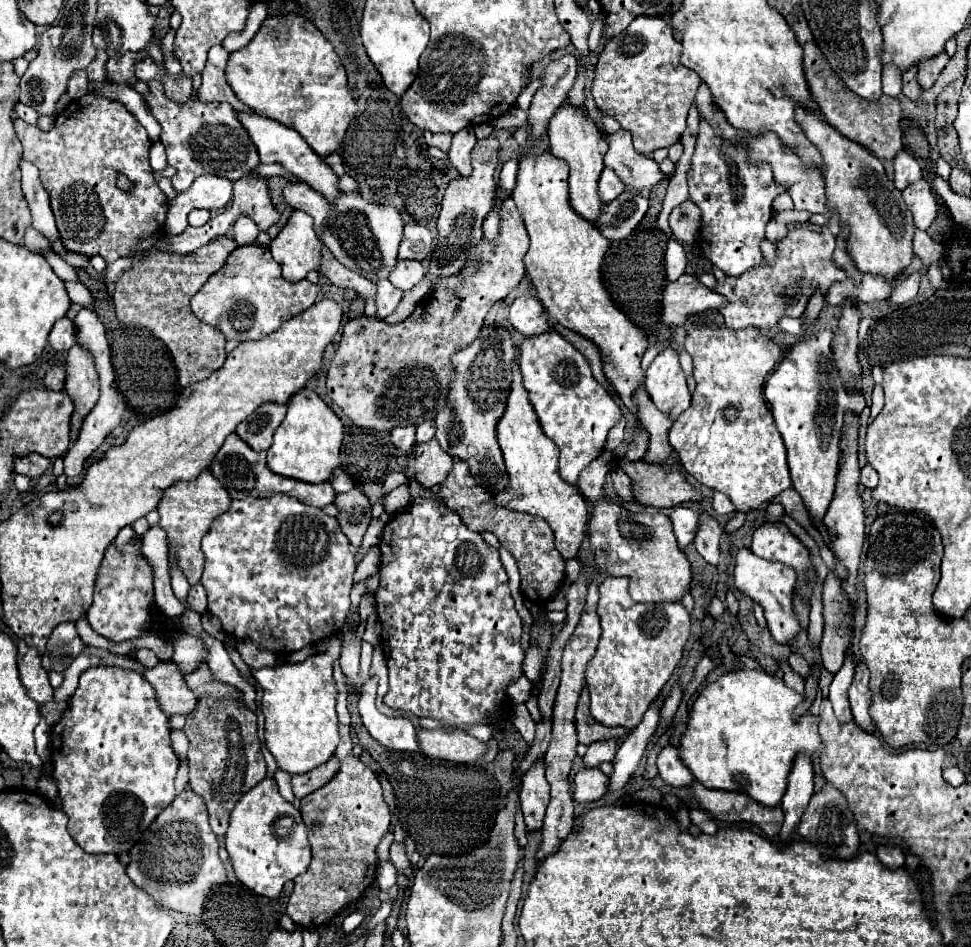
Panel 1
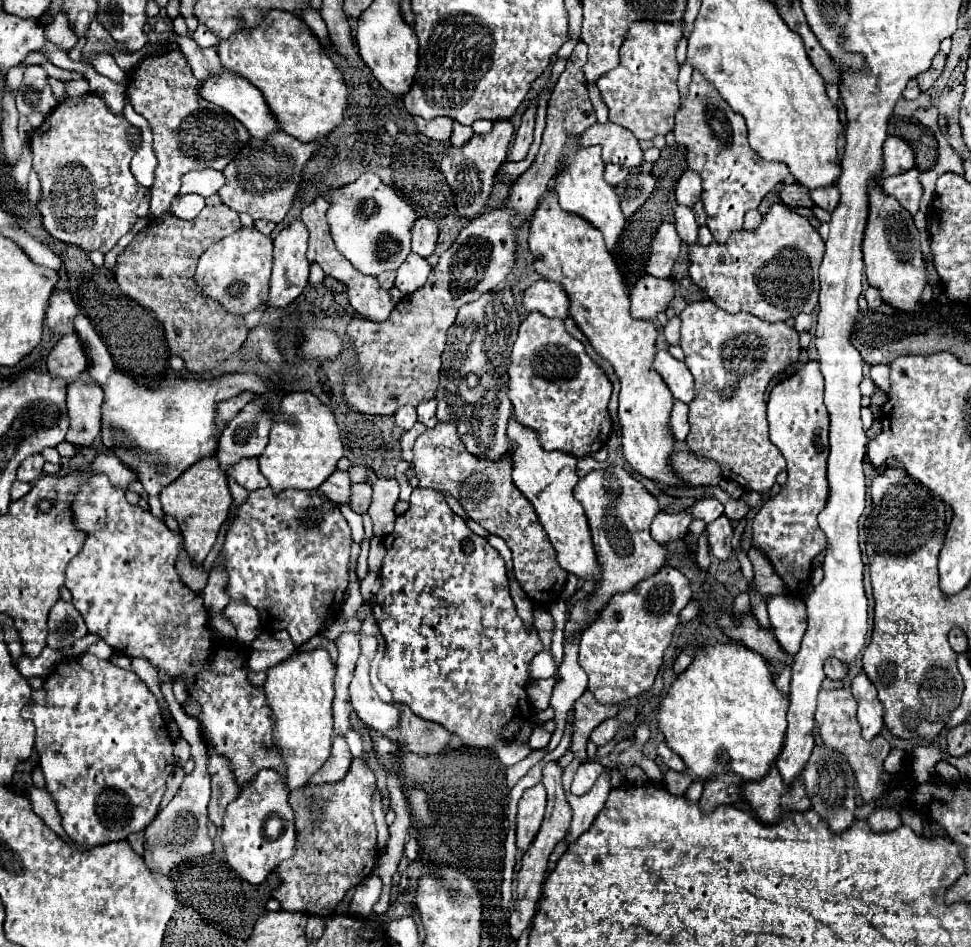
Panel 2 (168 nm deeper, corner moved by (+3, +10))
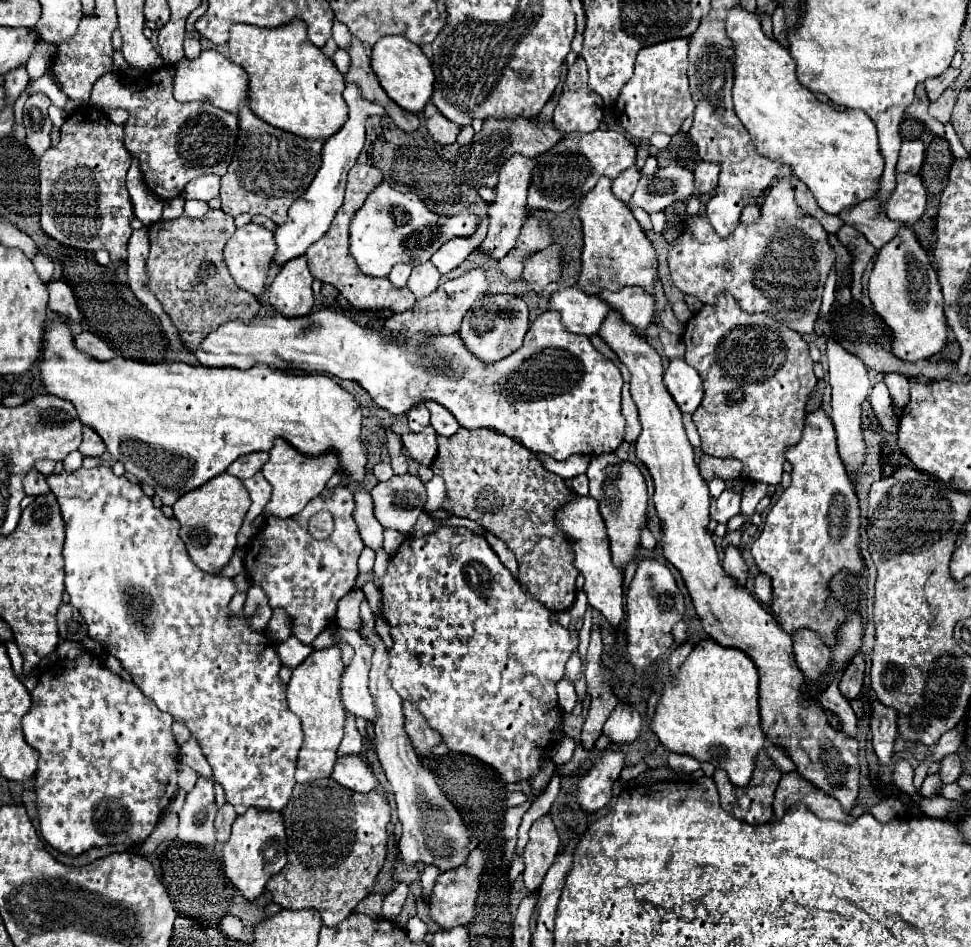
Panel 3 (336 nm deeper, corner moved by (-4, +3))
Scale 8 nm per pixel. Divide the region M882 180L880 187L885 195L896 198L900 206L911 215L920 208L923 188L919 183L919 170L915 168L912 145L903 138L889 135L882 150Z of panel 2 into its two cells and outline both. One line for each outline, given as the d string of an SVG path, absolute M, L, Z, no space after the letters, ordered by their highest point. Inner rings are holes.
M889 135L883 146L882 161L882 177L905 173L915 167L913 146L901 137Z
M912 168L905 173L882 177L880 187L885 195L896 198L900 206L911 215L915 215L920 208L923 188L919 183L919 170Z

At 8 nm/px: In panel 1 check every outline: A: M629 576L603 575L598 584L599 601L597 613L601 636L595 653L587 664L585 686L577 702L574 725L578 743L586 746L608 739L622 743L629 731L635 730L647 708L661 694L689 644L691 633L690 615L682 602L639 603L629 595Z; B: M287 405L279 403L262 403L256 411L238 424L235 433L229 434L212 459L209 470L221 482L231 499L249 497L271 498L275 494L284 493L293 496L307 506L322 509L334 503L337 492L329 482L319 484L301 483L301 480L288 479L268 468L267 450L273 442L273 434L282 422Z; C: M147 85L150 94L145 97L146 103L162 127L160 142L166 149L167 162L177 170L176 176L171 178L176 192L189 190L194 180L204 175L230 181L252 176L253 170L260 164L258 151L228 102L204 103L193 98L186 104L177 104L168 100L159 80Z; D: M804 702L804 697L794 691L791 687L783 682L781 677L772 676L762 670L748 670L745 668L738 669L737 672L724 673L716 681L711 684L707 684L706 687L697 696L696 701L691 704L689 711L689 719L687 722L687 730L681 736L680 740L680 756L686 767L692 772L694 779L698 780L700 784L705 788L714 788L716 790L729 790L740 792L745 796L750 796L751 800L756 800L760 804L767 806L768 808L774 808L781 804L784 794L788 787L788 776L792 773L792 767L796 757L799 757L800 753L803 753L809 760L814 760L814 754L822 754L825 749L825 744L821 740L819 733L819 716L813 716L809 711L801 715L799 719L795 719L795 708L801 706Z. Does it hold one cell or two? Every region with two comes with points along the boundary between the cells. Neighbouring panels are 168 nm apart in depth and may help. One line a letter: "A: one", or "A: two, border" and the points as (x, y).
A: two, border (586, 684), (590, 714), (604, 725), (609, 727), (622, 726), (628, 731)
B: two, border (234, 434), (256, 451), (266, 451)
C: one
D: one

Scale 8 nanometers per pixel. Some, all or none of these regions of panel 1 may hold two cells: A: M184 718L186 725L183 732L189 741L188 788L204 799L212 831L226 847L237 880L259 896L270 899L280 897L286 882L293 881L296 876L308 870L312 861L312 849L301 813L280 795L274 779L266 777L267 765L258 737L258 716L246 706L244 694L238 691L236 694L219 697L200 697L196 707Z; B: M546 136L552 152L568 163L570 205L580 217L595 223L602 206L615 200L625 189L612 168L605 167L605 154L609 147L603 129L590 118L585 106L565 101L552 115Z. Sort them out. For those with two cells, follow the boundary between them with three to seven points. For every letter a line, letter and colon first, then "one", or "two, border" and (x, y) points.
A: two, border (266, 778), (264, 777), (256, 783), (233, 805), (228, 817), (226, 831), (221, 839)
B: two, border (605, 167), (600, 172), (596, 182), (596, 192), (605, 202)

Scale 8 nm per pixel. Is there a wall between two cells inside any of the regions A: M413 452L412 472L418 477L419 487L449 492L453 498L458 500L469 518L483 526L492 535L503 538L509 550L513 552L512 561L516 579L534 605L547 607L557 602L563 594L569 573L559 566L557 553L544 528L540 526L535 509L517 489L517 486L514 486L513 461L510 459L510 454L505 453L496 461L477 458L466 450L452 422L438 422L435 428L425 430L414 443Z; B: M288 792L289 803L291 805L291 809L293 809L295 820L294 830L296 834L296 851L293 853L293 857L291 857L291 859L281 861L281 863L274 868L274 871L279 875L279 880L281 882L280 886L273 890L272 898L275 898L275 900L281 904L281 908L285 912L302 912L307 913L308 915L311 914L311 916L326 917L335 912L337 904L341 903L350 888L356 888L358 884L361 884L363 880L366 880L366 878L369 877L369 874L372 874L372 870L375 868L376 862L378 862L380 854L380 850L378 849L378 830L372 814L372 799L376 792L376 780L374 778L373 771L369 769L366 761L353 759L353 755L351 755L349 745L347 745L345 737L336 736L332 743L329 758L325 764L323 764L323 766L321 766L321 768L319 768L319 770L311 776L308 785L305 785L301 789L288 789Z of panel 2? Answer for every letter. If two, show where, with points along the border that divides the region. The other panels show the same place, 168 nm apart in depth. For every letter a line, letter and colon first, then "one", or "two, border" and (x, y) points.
A: one
B: two, border (354, 759), (350, 763), (348, 771), (338, 781), (320, 784), (309, 783)

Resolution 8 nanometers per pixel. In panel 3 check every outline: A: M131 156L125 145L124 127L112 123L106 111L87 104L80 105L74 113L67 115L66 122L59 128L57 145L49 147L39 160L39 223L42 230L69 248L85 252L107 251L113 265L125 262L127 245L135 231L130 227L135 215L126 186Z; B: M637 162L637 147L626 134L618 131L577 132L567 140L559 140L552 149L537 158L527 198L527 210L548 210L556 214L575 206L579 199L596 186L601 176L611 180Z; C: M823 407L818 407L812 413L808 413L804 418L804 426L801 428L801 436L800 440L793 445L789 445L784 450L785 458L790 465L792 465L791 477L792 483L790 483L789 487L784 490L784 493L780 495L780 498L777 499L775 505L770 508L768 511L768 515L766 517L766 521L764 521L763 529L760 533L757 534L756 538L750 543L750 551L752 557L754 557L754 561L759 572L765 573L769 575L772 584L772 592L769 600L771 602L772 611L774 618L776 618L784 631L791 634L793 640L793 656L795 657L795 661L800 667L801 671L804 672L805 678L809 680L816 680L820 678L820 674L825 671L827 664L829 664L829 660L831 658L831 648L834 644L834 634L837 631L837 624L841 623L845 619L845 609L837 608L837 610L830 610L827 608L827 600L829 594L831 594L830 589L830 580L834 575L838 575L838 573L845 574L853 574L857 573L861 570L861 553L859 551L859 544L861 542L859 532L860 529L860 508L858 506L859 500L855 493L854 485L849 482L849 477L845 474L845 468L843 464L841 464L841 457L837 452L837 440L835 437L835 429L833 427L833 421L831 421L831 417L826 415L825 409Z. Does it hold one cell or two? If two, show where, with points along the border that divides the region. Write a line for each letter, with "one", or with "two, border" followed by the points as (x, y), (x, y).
A: one
B: one
C: two, border (791, 634), (801, 627), (811, 628), (830, 648)

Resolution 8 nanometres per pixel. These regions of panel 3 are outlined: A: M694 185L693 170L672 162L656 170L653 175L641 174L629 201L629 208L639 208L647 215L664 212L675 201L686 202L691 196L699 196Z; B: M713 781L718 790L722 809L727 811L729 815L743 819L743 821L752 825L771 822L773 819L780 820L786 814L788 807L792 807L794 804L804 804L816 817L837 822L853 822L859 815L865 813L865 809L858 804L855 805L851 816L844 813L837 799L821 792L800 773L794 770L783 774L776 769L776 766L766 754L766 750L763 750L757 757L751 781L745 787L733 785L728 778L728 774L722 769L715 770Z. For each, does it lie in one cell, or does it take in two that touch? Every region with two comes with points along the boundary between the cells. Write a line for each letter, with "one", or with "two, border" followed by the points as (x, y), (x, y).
A: one
B: two, border (783, 774), (774, 789), (771, 804), (772, 816), (774, 818)

